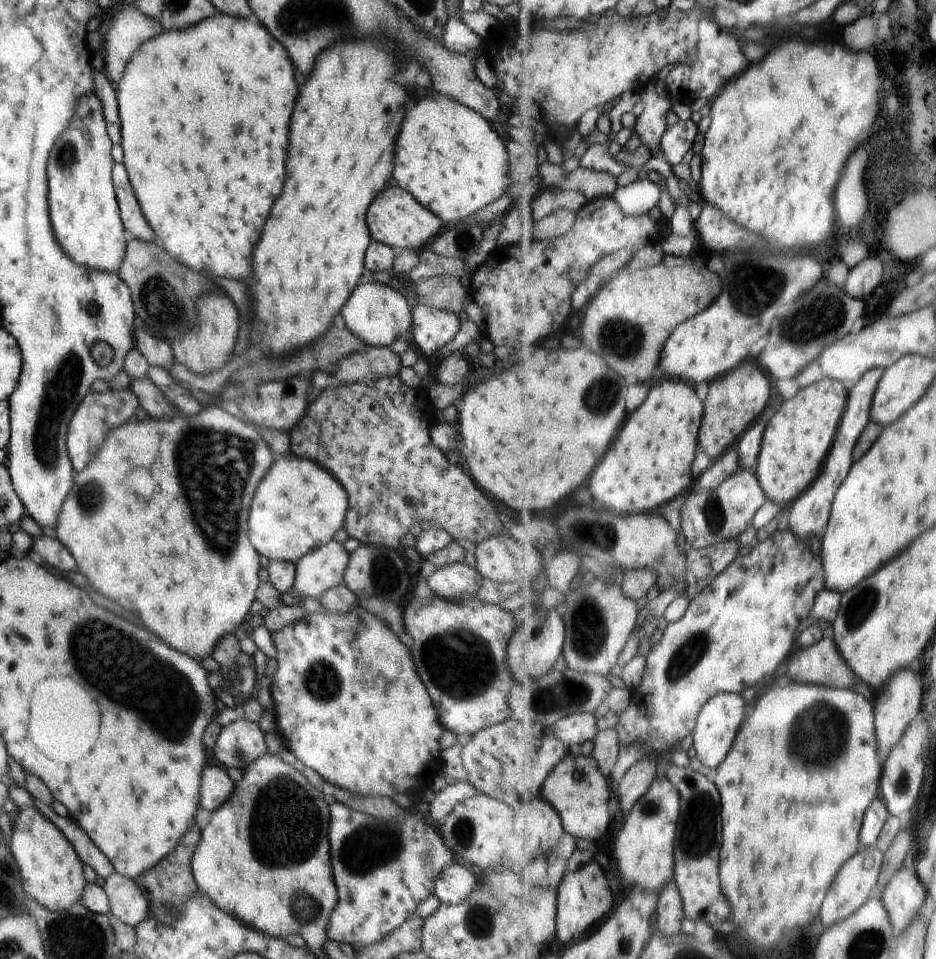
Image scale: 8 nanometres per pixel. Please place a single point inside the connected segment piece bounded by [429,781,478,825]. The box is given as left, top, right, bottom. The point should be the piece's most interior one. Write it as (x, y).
(446, 800)

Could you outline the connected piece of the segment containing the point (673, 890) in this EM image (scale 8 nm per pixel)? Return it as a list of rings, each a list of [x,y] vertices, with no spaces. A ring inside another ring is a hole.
[[[674,879],[670,886],[659,897],[659,919],[656,923],[657,930],[666,936],[678,936],[683,933],[683,924],[687,914],[680,885]]]

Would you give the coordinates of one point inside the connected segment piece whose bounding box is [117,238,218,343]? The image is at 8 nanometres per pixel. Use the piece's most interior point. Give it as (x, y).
(163, 291)

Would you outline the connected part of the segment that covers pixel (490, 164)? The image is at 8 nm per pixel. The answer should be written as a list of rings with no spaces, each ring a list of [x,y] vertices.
[[[448,97],[442,100],[422,98],[418,102],[410,100],[394,148],[394,178],[402,190],[414,196],[443,223],[466,221],[469,216],[495,201],[505,205],[513,191],[509,154],[503,139],[481,114]]]

